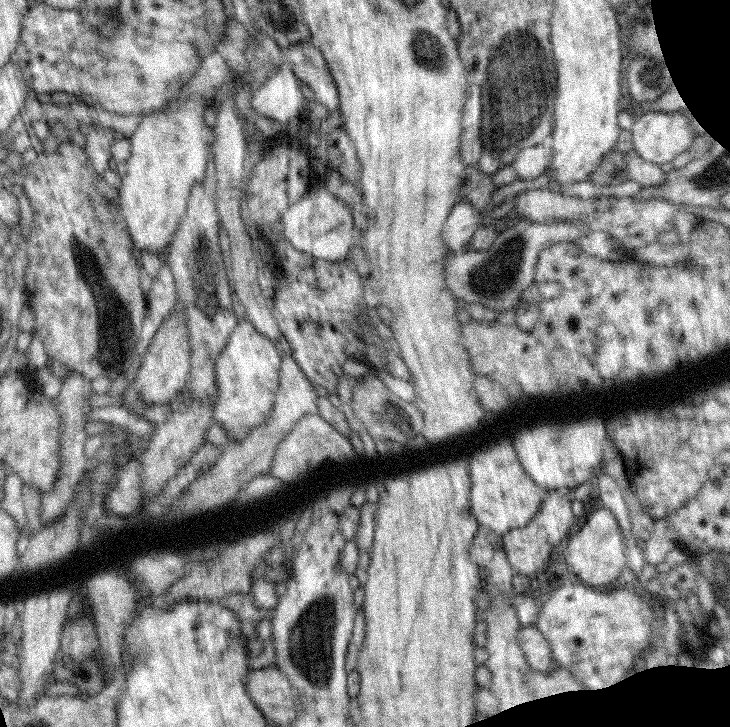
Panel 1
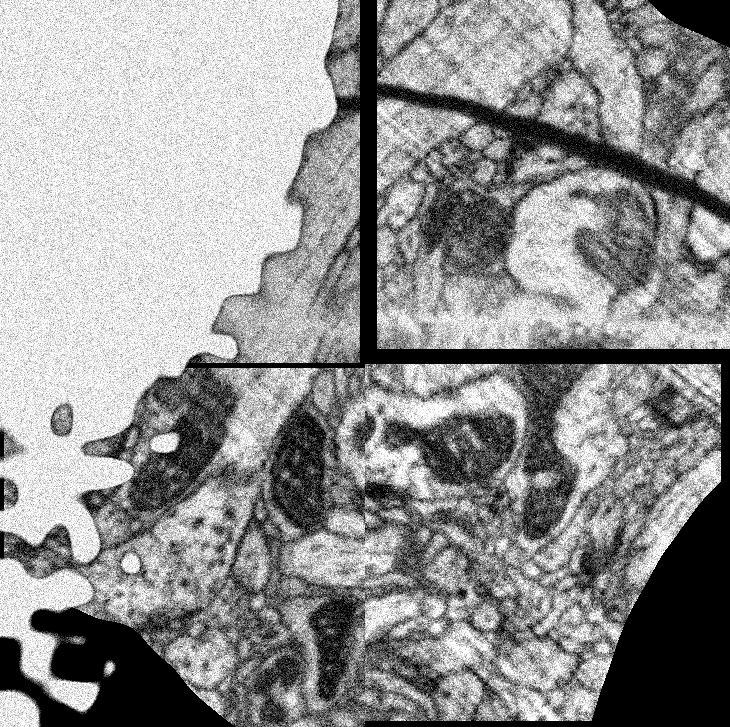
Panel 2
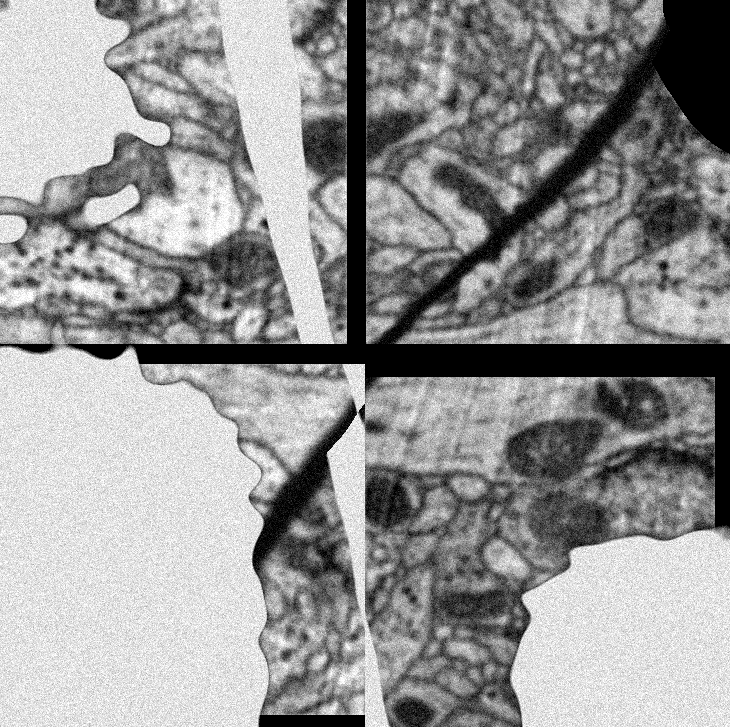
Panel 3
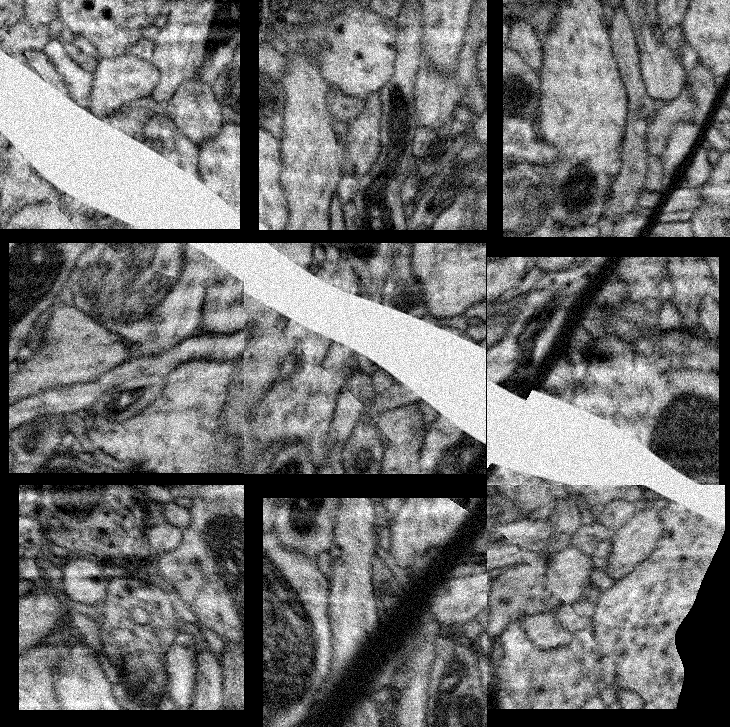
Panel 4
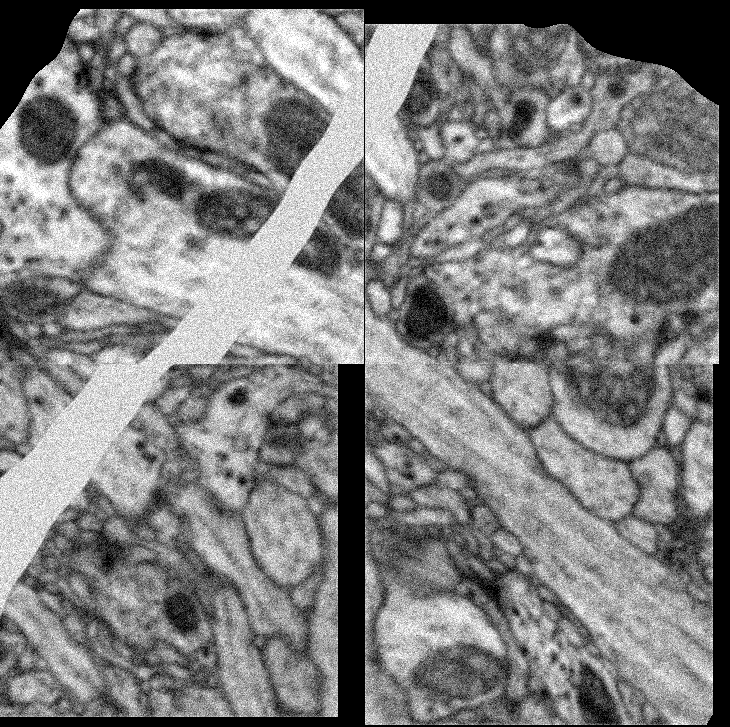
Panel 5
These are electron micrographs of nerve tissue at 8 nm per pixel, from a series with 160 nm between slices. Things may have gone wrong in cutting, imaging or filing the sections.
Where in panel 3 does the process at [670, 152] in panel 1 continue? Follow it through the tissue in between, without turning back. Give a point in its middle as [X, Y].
[473, 653]

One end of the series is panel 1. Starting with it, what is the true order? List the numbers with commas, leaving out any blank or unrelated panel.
1, 5, 3, 2, 4

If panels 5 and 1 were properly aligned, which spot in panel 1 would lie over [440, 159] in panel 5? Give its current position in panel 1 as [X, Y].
[629, 146]

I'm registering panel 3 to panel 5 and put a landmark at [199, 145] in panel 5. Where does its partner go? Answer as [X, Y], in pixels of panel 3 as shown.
[643, 455]

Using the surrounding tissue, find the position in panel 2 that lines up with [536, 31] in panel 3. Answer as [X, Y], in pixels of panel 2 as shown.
[528, 609]

